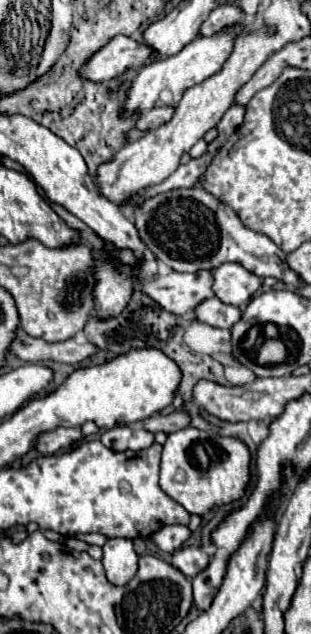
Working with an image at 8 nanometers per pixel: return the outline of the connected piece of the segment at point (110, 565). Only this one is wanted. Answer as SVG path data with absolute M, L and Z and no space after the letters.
M113 537L103 545L103 565L113 585L125 585L137 571L137 553L131 539Z

